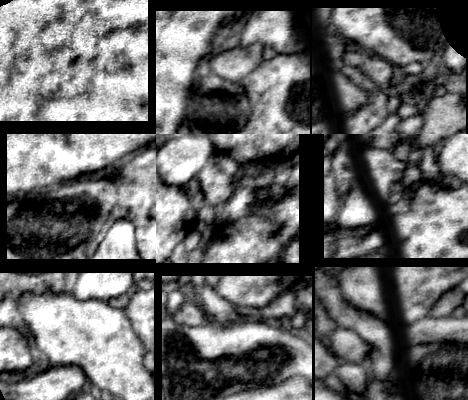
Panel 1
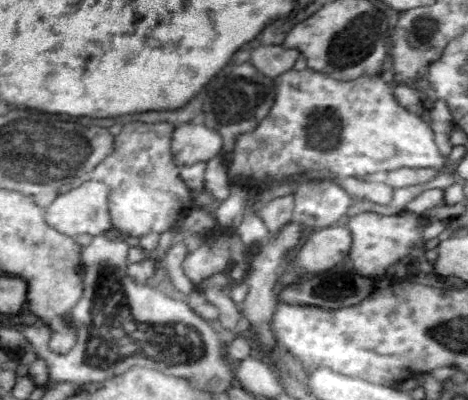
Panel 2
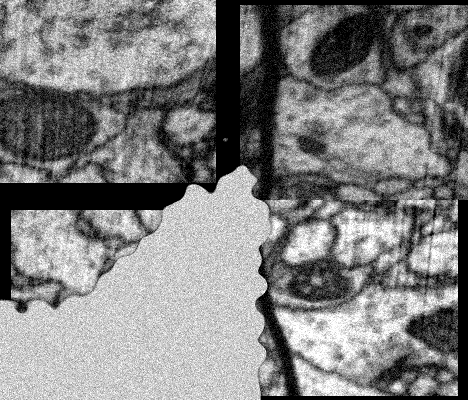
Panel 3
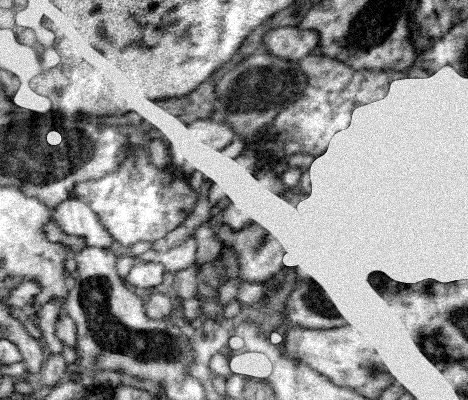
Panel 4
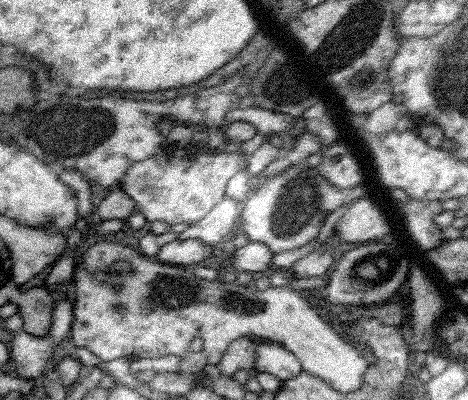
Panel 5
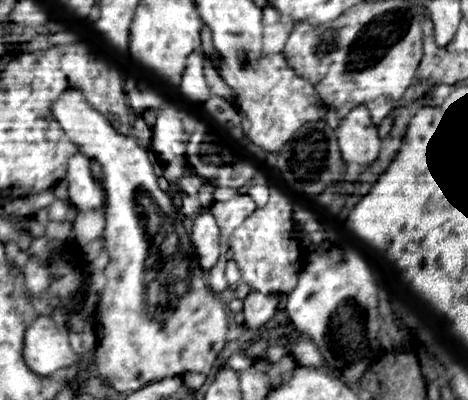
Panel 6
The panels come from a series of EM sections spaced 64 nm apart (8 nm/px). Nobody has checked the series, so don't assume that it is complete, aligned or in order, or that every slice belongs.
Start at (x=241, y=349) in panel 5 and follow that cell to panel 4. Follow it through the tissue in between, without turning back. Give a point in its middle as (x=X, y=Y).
(x=219, y=365)

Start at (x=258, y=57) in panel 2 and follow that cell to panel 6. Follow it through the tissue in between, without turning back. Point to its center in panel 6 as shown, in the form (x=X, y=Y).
(x=359, y=142)

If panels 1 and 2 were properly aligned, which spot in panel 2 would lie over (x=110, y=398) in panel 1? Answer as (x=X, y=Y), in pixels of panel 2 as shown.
(x=34, y=326)

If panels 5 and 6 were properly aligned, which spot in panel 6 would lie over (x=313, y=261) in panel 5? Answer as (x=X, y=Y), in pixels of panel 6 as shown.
(x=169, y=132)

